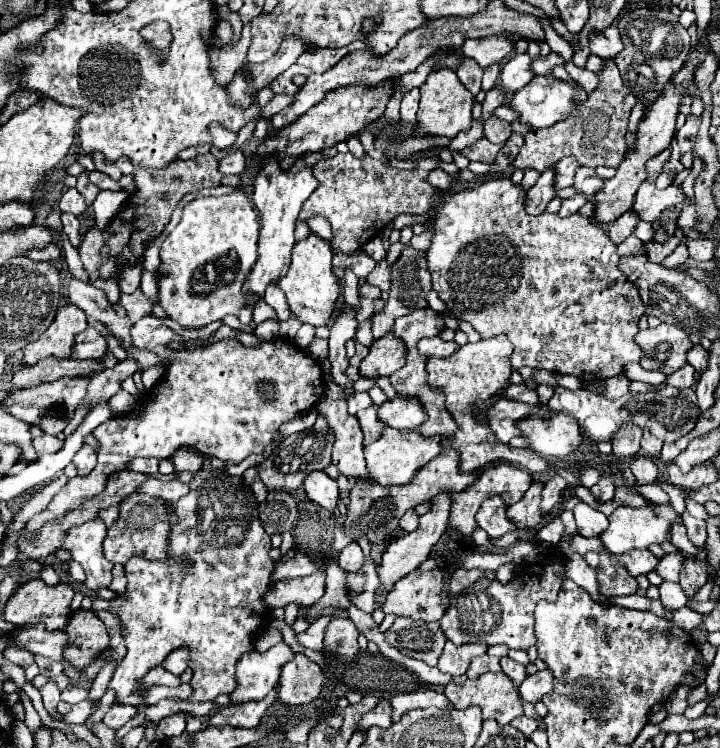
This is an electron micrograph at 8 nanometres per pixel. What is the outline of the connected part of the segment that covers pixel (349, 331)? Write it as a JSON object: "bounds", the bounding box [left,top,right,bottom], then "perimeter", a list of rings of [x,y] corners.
{"bounds":[329,306,357,394],"perimeter":[[[345,306],[343,312],[337,316],[335,324],[331,326],[331,336],[329,336],[329,362],[331,362],[331,376],[337,384],[341,384],[345,388],[345,392],[353,394],[351,390],[351,382],[345,376],[345,368],[349,366],[349,362],[345,360],[345,342],[355,338],[355,330],[357,330],[357,320],[353,316],[353,308]]]}

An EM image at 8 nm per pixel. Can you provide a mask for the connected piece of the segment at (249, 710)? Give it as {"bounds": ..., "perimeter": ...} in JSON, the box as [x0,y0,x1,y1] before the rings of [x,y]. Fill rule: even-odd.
{"bounds":[207,690,277,728],"perimeter":[[[277,690],[269,692],[269,696],[265,696],[259,702],[245,702],[245,704],[231,704],[225,706],[221,710],[217,710],[209,720],[207,726],[231,726],[231,728],[255,728],[261,718],[265,716],[265,712],[271,708],[271,704],[277,698]]]}

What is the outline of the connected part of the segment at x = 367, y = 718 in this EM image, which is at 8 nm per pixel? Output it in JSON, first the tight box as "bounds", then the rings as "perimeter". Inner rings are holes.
{"bounds":[357,700,391,732],"perimeter":[[[383,700],[377,708],[369,710],[359,722],[357,722],[357,732],[367,732],[371,726],[381,726],[381,728],[389,728],[391,726],[391,704],[387,700]]]}

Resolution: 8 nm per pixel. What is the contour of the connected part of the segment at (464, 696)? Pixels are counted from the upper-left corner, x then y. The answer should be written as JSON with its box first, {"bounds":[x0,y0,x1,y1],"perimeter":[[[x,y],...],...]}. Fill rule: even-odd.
{"bounds":[445,672,523,726],"perimeter":[[[487,672],[485,676],[467,680],[461,686],[449,682],[445,686],[445,696],[459,710],[479,706],[483,710],[483,720],[493,718],[501,726],[507,726],[513,718],[523,716],[519,690],[503,672]]]}

